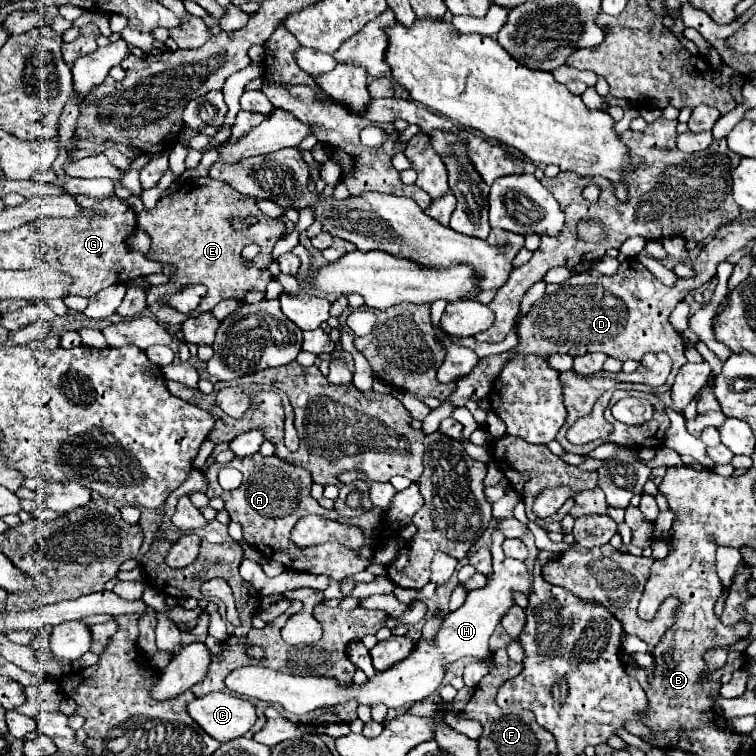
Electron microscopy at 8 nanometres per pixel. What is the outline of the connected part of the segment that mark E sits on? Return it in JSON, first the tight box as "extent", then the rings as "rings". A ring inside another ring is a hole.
{"extent":[137,177,287,313],"rings":[[[211,177],[189,179],[173,195],[163,197],[155,209],[137,213],[137,227],[151,235],[149,259],[177,265],[177,275],[171,279],[173,283],[201,283],[207,287],[207,297],[199,303],[195,313],[211,311],[219,301],[229,297],[253,303],[255,295],[251,293],[265,293],[267,283],[273,279],[267,269],[273,263],[271,251],[287,233],[283,221],[273,221],[259,211],[255,197],[245,197],[231,185],[225,185],[225,181]],[[245,217],[255,217],[257,223],[239,231],[233,229],[231,221]],[[249,243],[257,243],[261,253],[257,259],[243,263],[241,251]]]}

